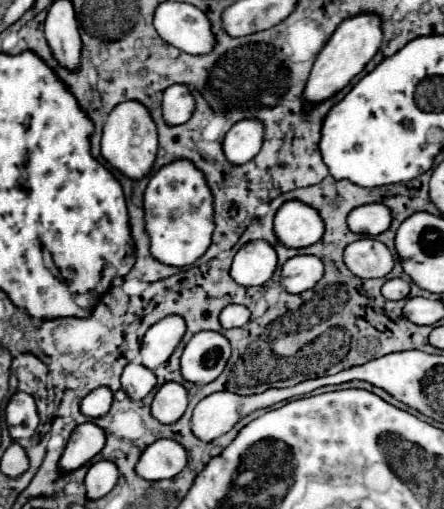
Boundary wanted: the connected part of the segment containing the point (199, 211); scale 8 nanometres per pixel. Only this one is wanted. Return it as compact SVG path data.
M173 160L165 164L161 170L157 170L145 190L145 222L147 222L147 234L151 238L151 254L171 266L189 266L197 258L205 254L205 250L211 244L211 234L215 230L213 220L213 192L207 184L205 174L191 162L191 160Z

